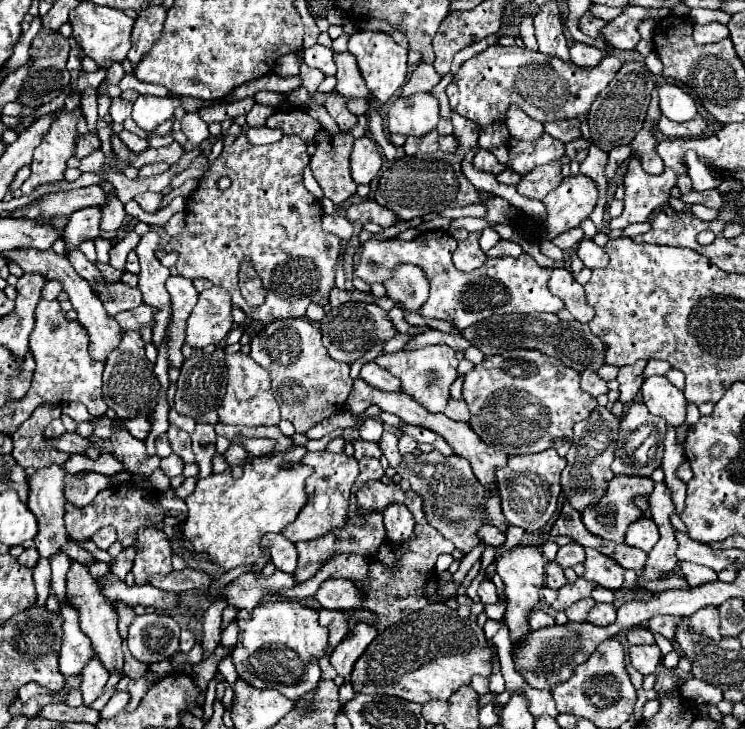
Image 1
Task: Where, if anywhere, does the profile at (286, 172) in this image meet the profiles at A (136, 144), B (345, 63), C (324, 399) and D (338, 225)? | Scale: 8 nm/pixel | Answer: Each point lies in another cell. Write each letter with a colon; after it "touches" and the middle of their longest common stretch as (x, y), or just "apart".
A: apart
B: apart
C: touches (284, 318)
D: touches (328, 231)

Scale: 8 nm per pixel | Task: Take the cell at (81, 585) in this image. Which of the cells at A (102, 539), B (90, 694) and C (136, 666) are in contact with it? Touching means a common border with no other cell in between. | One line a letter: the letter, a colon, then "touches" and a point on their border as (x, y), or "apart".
A: apart
B: touches (102, 664)
C: touches (122, 658)

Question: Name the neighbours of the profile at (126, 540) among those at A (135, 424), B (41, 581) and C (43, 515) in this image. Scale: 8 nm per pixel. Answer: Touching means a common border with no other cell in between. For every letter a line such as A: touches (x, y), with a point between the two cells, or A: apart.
A: apart
B: apart
C: touches (64, 521)

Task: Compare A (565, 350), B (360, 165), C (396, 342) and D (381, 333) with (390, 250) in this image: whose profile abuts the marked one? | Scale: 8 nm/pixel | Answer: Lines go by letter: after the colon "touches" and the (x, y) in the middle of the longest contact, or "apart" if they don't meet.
A: touches (508, 313)
B: apart
C: apart
D: apart

